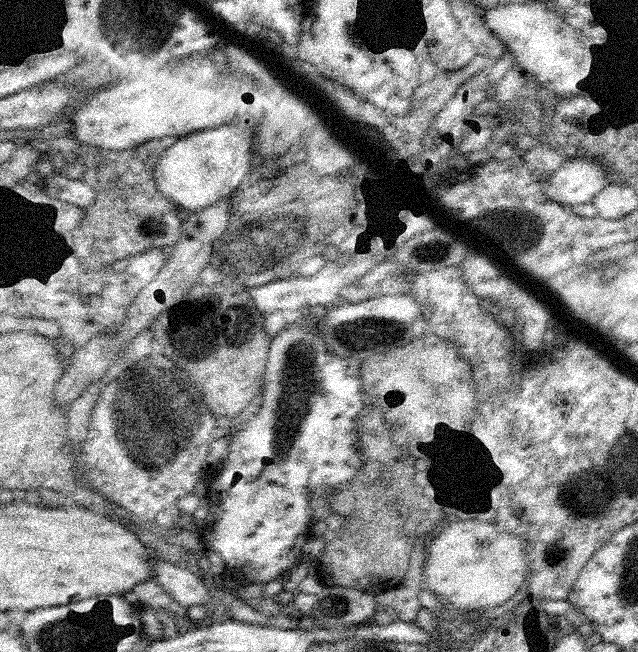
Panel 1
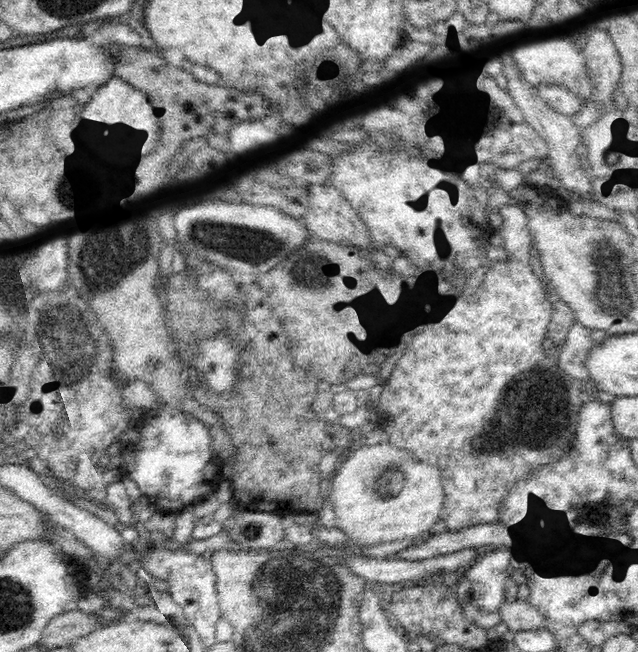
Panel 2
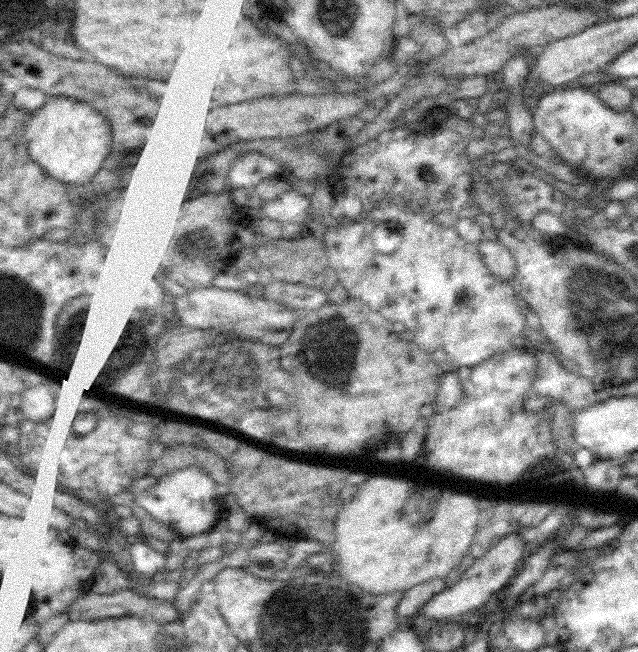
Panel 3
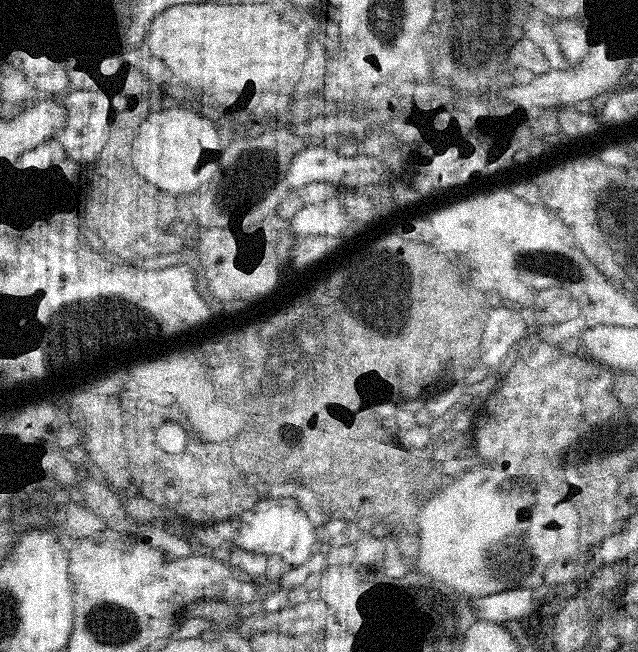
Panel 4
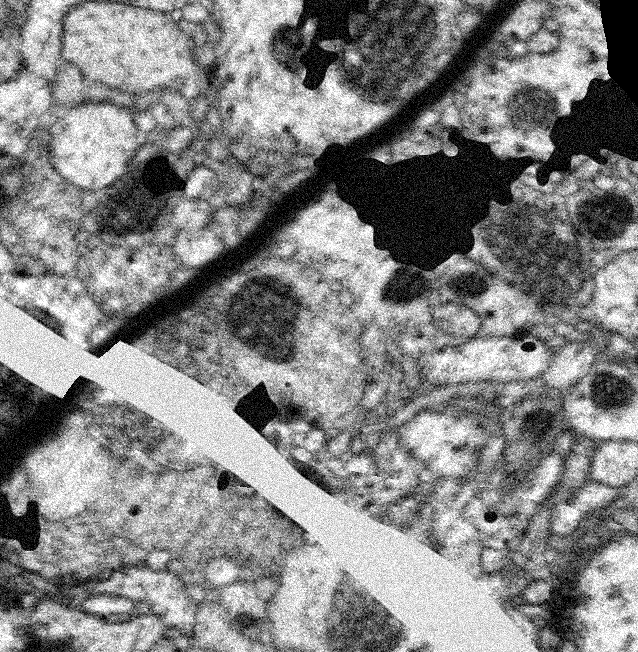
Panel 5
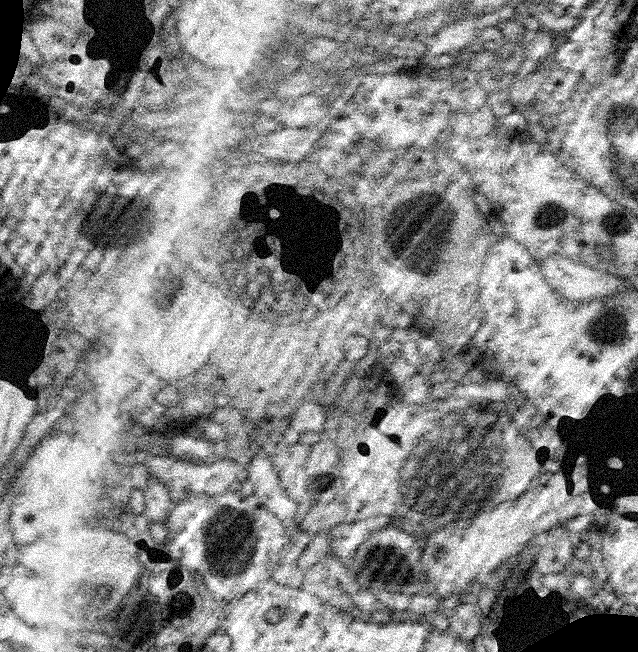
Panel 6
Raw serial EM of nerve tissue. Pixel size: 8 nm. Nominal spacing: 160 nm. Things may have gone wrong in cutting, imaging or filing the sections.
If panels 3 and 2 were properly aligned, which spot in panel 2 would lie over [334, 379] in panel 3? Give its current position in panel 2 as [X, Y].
[320, 300]

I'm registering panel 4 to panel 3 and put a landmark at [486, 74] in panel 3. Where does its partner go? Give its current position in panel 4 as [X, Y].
[541, 74]

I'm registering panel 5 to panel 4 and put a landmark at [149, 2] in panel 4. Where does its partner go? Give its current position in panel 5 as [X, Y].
[69, 3]

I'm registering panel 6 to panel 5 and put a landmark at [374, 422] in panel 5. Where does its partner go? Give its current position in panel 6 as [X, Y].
[505, 335]

